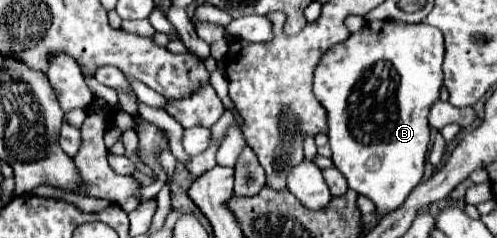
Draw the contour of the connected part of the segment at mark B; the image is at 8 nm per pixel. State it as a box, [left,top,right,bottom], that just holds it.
[314,20,444,218]

